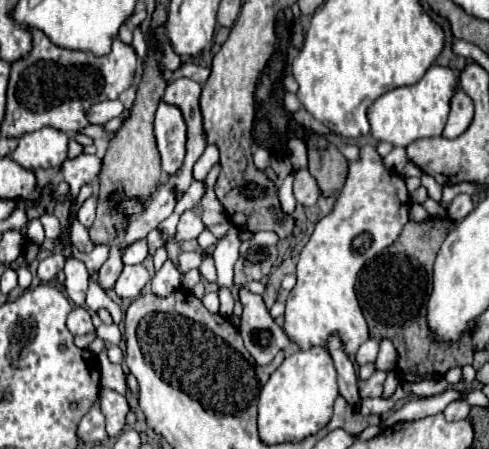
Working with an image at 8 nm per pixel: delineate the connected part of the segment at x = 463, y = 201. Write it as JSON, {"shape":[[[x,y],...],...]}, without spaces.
{"shape":[[[459,194],[459,196],[455,196],[455,200],[453,200],[451,206],[449,206],[449,218],[455,220],[455,222],[459,222],[459,220],[465,218],[471,210],[473,210],[473,200],[471,200],[471,196]]]}

